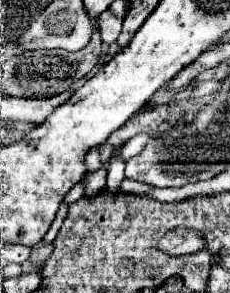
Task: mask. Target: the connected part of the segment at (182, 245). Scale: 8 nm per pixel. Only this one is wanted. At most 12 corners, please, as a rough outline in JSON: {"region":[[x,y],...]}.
{"region":[[176,228],[160,240],[172,256],[192,254],[202,248],[194,230]]}

